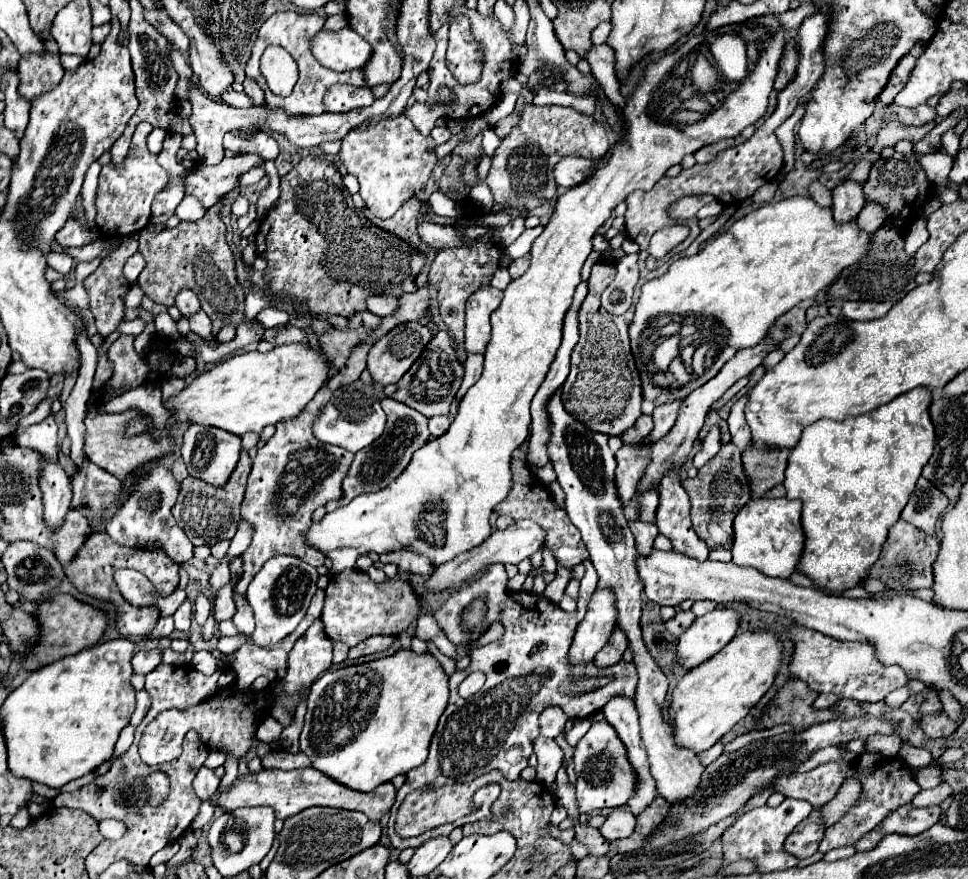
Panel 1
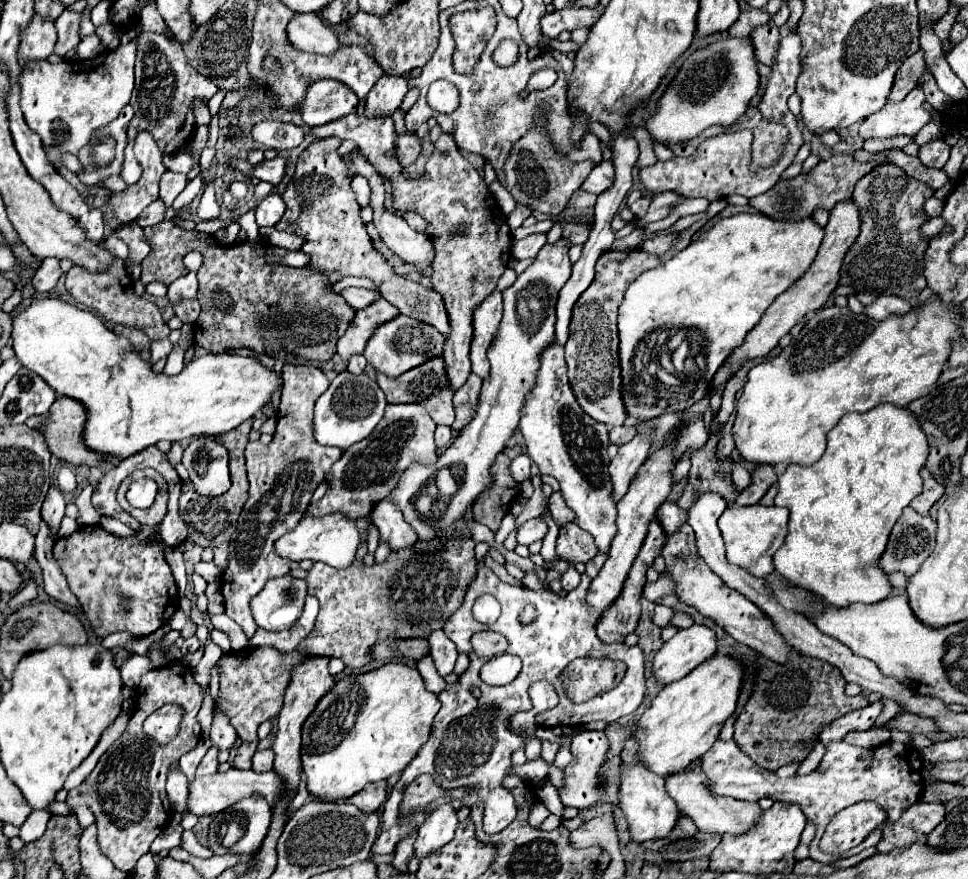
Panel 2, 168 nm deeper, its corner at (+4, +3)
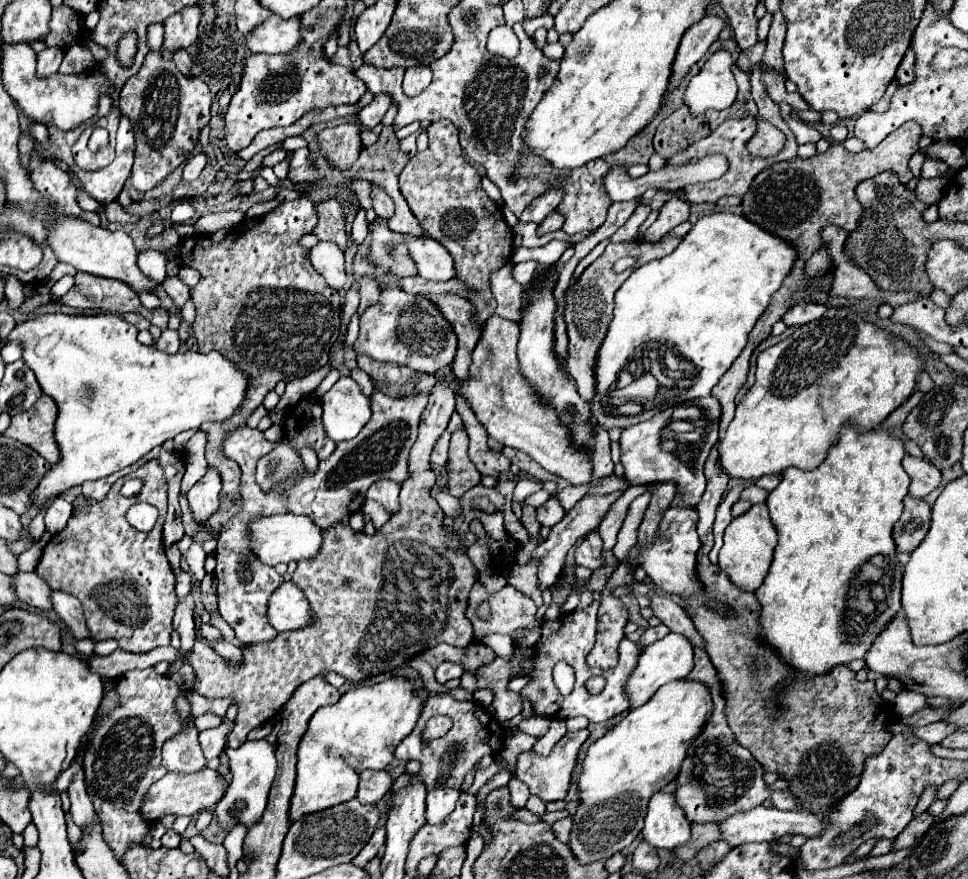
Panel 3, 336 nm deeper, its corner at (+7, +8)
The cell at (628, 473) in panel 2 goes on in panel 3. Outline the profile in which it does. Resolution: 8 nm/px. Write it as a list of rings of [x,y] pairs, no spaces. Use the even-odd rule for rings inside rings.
[[[610,493],[608,497],[606,497],[606,495],[596,495],[596,497],[594,497],[594,495],[586,495],[586,497],[582,497],[582,499],[566,513],[566,517],[564,517],[556,527],[552,527],[552,531],[550,531],[550,535],[544,539],[544,543],[540,543],[540,545],[534,549],[532,559],[538,559],[538,561],[540,561],[538,579],[540,579],[540,589],[542,589],[542,591],[544,591],[546,587],[550,587],[550,585],[560,577],[562,565],[564,565],[564,557],[566,557],[568,549],[574,547],[576,541],[578,541],[584,533],[588,533],[588,531],[592,531],[592,529],[596,529],[596,527],[600,525],[600,521],[606,517],[610,505],[612,505],[620,495],[622,495],[622,493]]]

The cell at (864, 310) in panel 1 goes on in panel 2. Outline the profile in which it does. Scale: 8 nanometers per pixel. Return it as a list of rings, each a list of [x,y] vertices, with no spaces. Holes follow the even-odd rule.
[[[881,296],[871,306],[867,306],[865,312],[873,320],[887,320],[889,316],[901,316],[911,312],[911,304],[905,300],[899,300],[897,296]]]

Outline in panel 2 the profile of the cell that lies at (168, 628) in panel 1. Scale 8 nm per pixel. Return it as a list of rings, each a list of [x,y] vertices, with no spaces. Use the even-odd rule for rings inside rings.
[[[111,634],[111,636],[105,636],[105,638],[101,640],[101,646],[103,646],[103,648],[115,648],[115,646],[121,646],[121,644],[129,642],[129,640],[139,640],[139,638],[129,636],[129,634]]]

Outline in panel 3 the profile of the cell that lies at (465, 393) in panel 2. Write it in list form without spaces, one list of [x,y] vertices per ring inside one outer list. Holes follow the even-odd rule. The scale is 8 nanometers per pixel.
[[[456,429],[450,439],[448,451],[448,487],[450,495],[462,497],[468,489],[480,483],[480,473],[476,471],[474,463],[468,459],[468,435],[464,429]]]

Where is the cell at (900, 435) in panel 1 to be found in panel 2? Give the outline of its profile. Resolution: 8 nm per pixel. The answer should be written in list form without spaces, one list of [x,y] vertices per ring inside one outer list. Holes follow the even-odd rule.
[[[879,404],[877,408],[865,412],[865,414],[845,414],[839,424],[827,434],[827,450],[825,454],[811,466],[797,466],[797,464],[791,464],[787,466],[787,470],[779,476],[777,480],[777,486],[779,486],[779,492],[775,496],[775,506],[783,506],[789,510],[789,532],[787,532],[787,538],[781,546],[779,552],[775,552],[773,556],[773,564],[775,564],[775,572],[779,572],[779,576],[783,578],[783,582],[787,582],[789,586],[795,586],[795,588],[803,588],[807,592],[811,592],[813,596],[817,596],[825,606],[839,606],[839,608],[845,608],[849,604],[855,604],[855,602],[863,602],[863,604],[877,604],[879,600],[885,600],[891,596],[891,582],[889,582],[889,576],[879,568],[879,558],[881,554],[885,552],[885,546],[887,546],[887,540],[889,540],[889,534],[891,534],[891,528],[895,526],[895,522],[899,520],[901,512],[905,506],[909,506],[909,502],[919,496],[921,492],[921,476],[919,476],[919,470],[923,468],[925,464],[925,458],[927,458],[927,452],[929,452],[929,446],[927,446],[927,438],[923,434],[923,430],[919,428],[919,422],[915,420],[915,416],[911,416],[911,412],[907,408],[897,408],[893,404]]]

